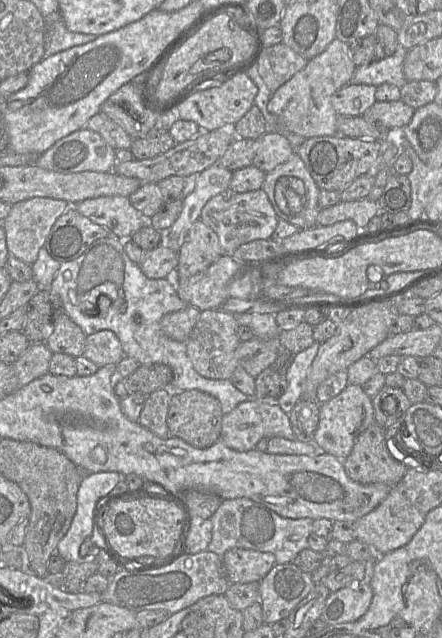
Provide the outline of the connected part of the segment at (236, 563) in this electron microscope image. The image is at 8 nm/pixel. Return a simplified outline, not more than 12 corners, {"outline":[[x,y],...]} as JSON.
{"outline":[[243,548],[221,559],[229,583],[259,582],[273,553]]}

